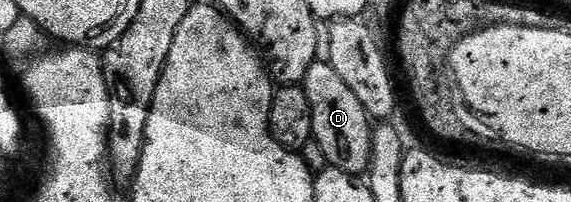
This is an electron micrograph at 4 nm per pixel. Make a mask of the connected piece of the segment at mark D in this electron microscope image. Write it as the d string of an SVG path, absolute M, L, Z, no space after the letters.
M316 61L312 69L308 69L304 80L304 90L308 97L308 105L312 105L312 125L314 126L313 142L324 149L324 157L329 166L340 169L355 177L362 177L370 170L370 154L372 153L372 120L366 114L364 105L336 69L328 61Z

